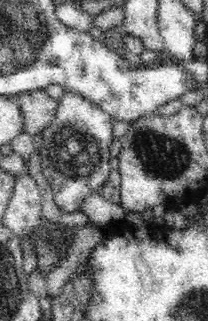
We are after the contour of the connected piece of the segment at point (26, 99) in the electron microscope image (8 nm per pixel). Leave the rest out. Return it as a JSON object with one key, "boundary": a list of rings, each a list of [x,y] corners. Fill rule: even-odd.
{"boundary":[[[44,89],[24,92],[17,96],[24,119],[24,131],[29,135],[42,133],[56,116],[59,101],[49,98]]]}

